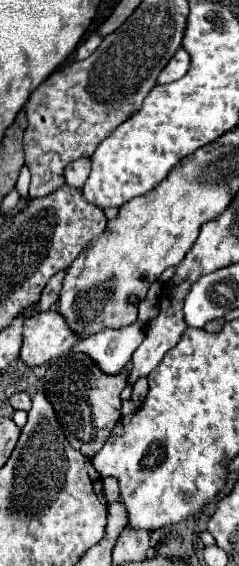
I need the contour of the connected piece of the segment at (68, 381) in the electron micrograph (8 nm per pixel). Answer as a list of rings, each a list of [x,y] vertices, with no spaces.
[[[66,354],[60,360],[48,364],[44,374],[46,394],[58,414],[58,422],[64,428],[64,434],[72,448],[76,448],[86,458],[94,458],[100,448],[106,444],[112,428],[120,420],[120,392],[128,384],[128,372],[108,378],[108,374],[100,374],[84,354]]]

